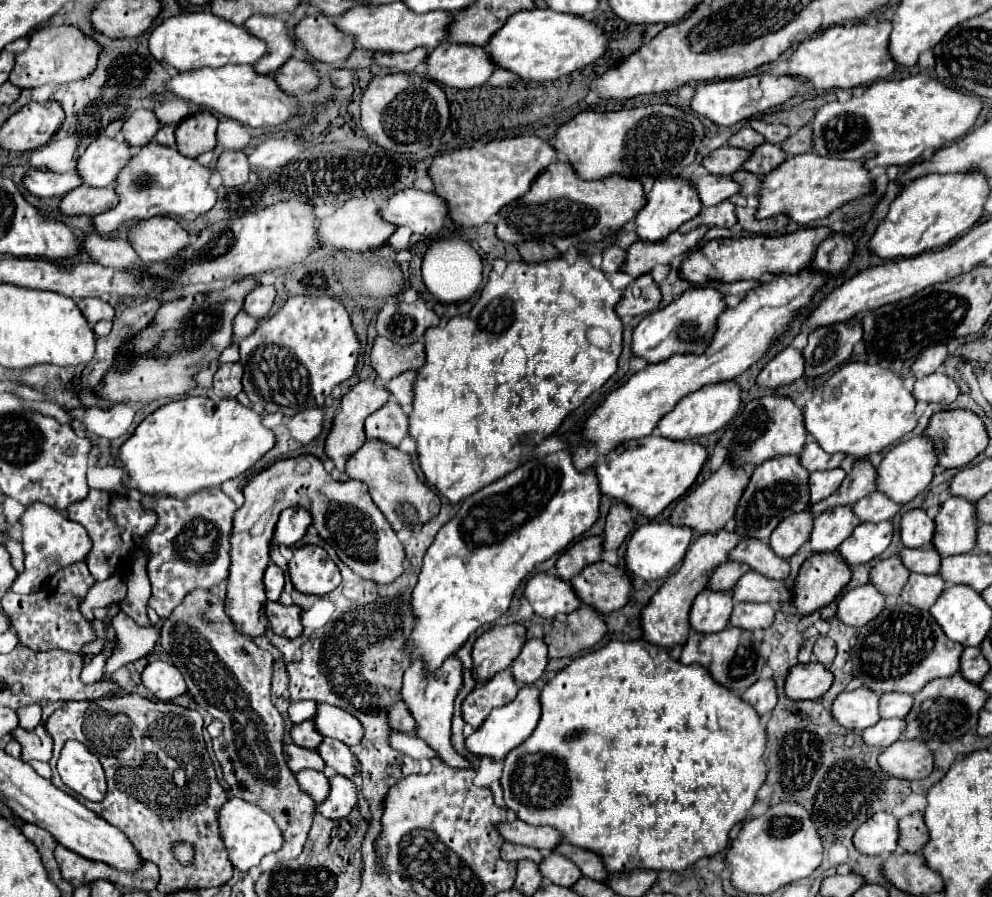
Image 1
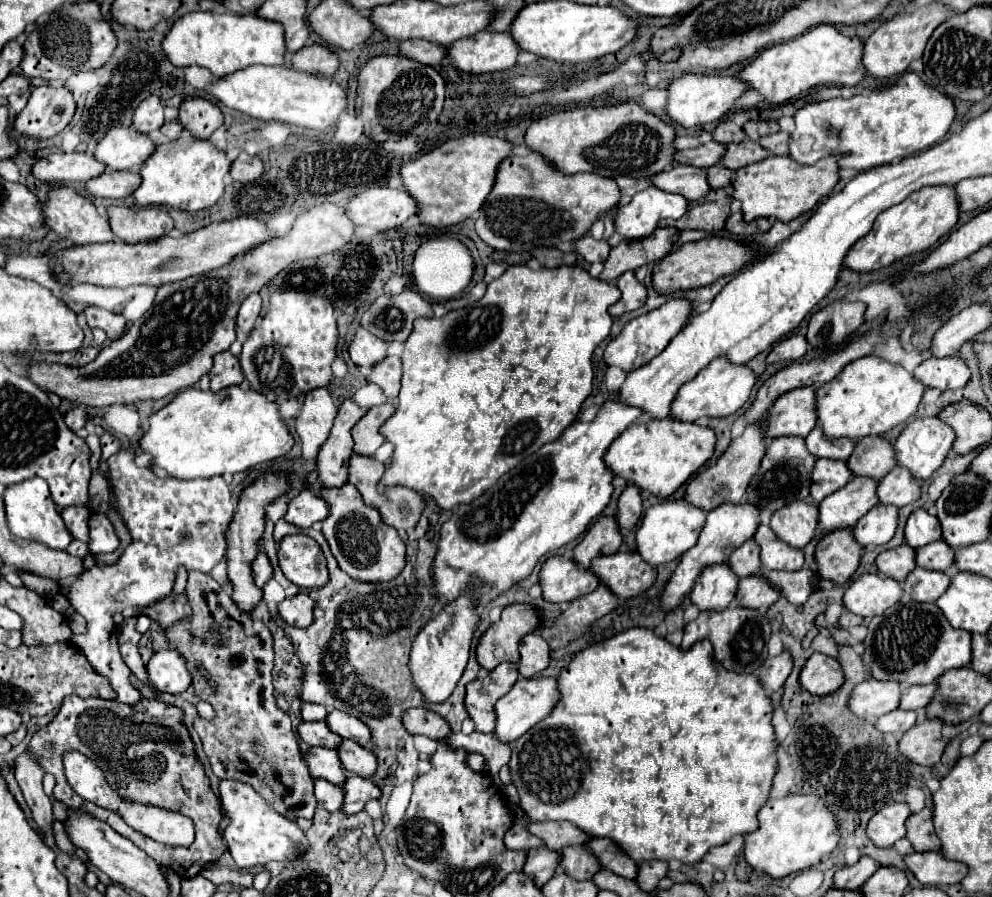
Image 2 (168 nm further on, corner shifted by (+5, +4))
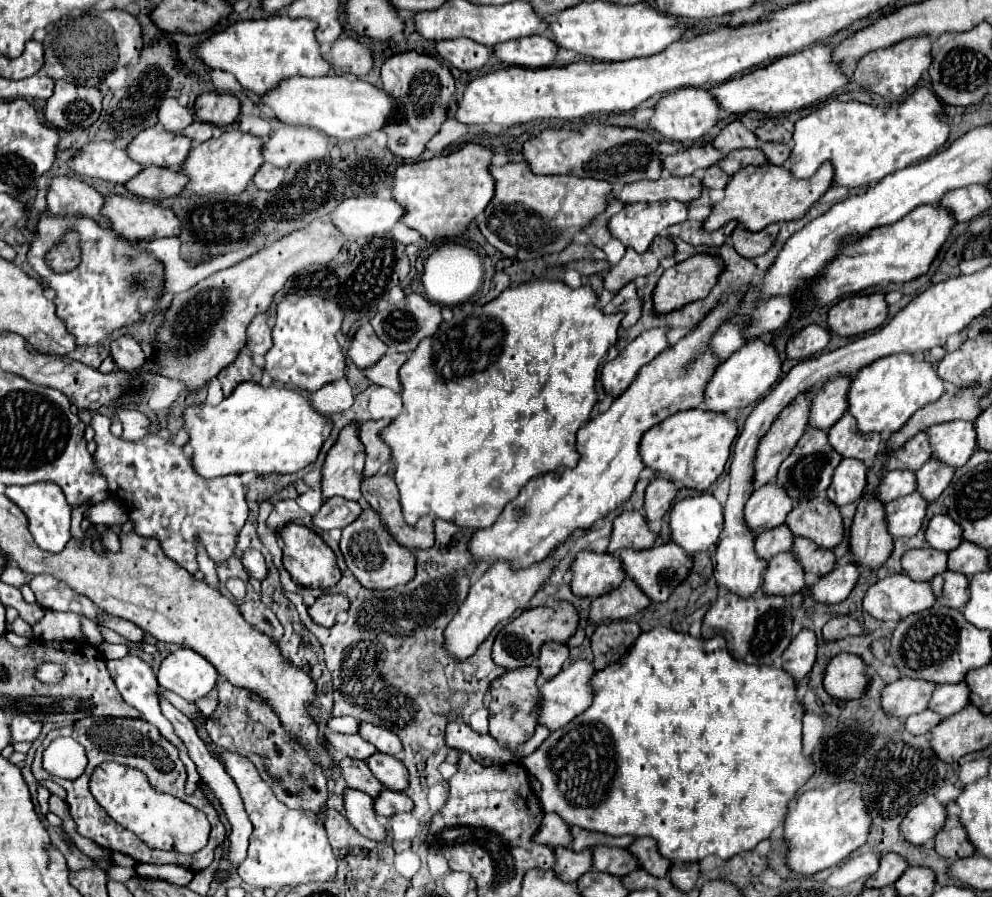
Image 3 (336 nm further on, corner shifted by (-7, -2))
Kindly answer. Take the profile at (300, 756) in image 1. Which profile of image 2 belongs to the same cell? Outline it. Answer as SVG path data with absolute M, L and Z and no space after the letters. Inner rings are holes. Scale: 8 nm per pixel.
M309 748L303 752L305 764L309 764L309 774L313 778L325 778L333 784L343 784L345 772L341 768L339 756L331 748Z

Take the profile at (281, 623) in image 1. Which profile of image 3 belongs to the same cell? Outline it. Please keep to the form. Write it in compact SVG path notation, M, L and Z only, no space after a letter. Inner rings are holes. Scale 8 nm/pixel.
M321 594L313 606L309 606L311 618L321 624L331 628L335 624L335 616L341 610L349 610L349 600L345 594Z

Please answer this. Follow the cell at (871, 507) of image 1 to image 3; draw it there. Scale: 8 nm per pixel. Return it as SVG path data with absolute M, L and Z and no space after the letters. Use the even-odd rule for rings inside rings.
M931 458L929 462L925 462L925 466L915 472L919 484L917 492L921 492L927 502L937 500L939 494L949 486L953 472L953 466L945 466L945 462L937 462L937 458Z

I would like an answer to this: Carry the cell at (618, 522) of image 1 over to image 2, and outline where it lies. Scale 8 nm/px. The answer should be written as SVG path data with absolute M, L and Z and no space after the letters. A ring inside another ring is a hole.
M627 486L617 500L617 514L615 514L617 528L621 532L629 530L639 522L639 518L641 518L641 490L635 486Z

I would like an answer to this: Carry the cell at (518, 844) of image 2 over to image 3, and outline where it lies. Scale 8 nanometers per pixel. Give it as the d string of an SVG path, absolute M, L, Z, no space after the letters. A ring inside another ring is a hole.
M545 814L539 832L533 836L535 842L549 846L569 846L571 844L571 826L559 814Z

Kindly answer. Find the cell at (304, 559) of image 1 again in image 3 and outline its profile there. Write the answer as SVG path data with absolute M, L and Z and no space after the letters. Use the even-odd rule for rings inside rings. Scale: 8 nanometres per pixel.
M289 522L281 528L279 536L283 538L283 566L291 574L293 582L307 588L331 588L339 582L341 570L337 568L335 554L319 534L315 534L311 528Z

